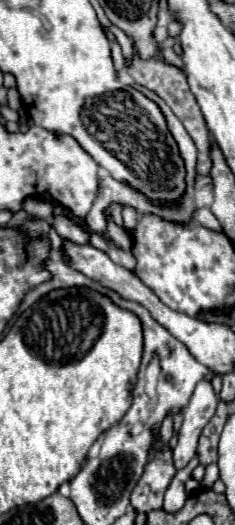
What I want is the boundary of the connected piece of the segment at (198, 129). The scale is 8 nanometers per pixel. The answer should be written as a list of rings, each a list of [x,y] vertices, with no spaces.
[[[134,47],[134,55],[132,55],[132,63],[126,67],[128,75],[136,81],[136,85],[142,85],[150,91],[154,91],[160,99],[166,101],[166,105],[174,111],[174,115],[182,121],[182,125],[186,127],[186,131],[190,133],[190,137],[194,139],[196,147],[198,147],[198,163],[196,163],[196,173],[198,175],[208,175],[208,169],[212,167],[212,161],[208,161],[208,127],[206,127],[206,121],[202,117],[202,111],[188,87],[188,79],[186,79],[186,73],[170,63],[166,63],[164,59],[160,59],[158,55],[150,57],[150,59],[142,59],[138,55],[138,49]]]

